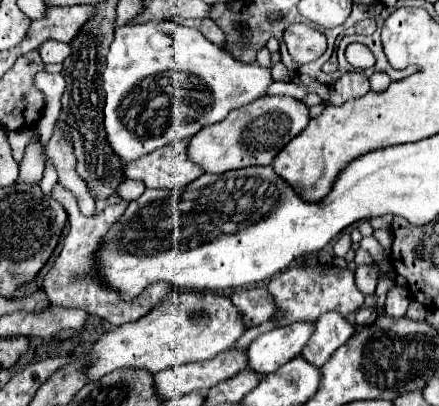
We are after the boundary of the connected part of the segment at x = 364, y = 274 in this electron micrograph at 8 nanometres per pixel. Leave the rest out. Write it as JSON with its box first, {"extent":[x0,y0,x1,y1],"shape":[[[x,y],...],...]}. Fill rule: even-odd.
{"extent":[355,266,377,296],"shape":[[[359,266],[355,272],[355,284],[363,296],[371,296],[377,286],[377,266]]]}

